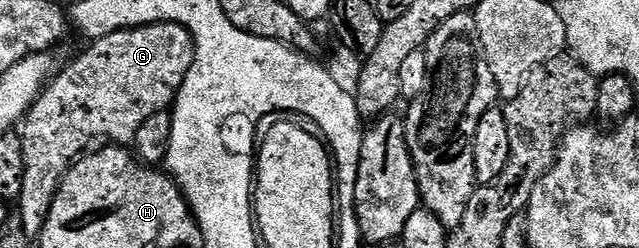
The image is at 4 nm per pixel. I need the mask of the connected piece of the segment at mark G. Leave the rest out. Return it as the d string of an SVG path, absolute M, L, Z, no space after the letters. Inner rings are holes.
M146 24L142 28L125 28L122 32L113 32L93 41L89 47L87 52L80 53L63 72L61 69L47 83L42 95L21 121L26 190L57 189L58 181L65 176L70 165L99 142L133 141L138 127L171 103L186 80L188 70L194 65L194 37L181 24Z

